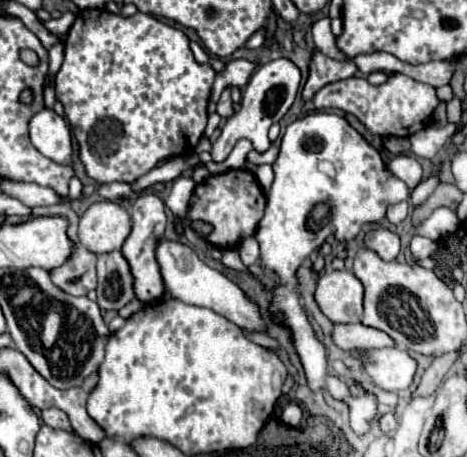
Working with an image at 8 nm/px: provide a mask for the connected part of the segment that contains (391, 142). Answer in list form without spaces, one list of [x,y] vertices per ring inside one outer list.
[[[383,137],[384,147],[392,154],[404,154],[410,150],[410,141],[408,137]]]

